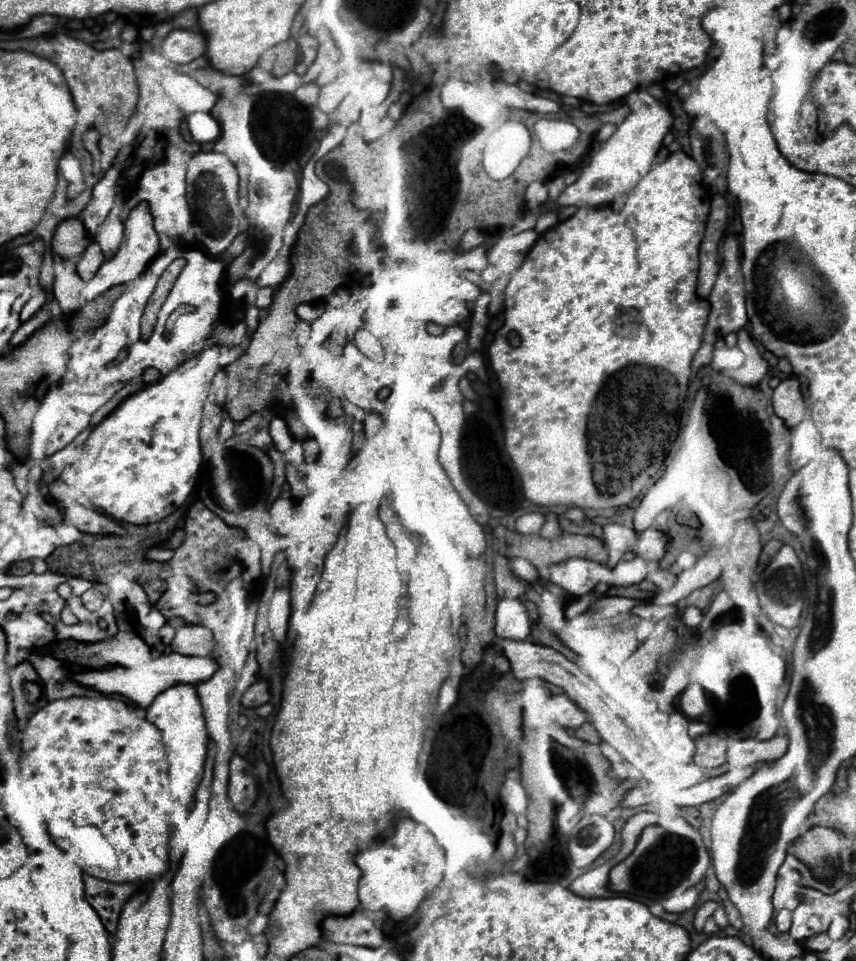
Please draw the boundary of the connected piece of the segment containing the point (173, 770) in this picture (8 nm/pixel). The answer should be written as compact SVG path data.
M176 684L164 690L154 698L154 702L146 708L146 718L160 728L162 740L168 752L168 776L170 776L170 792L174 800L182 806L190 808L194 800L194 792L204 776L204 758L208 746L206 722L202 716L202 704L198 700L196 688L190 684Z

